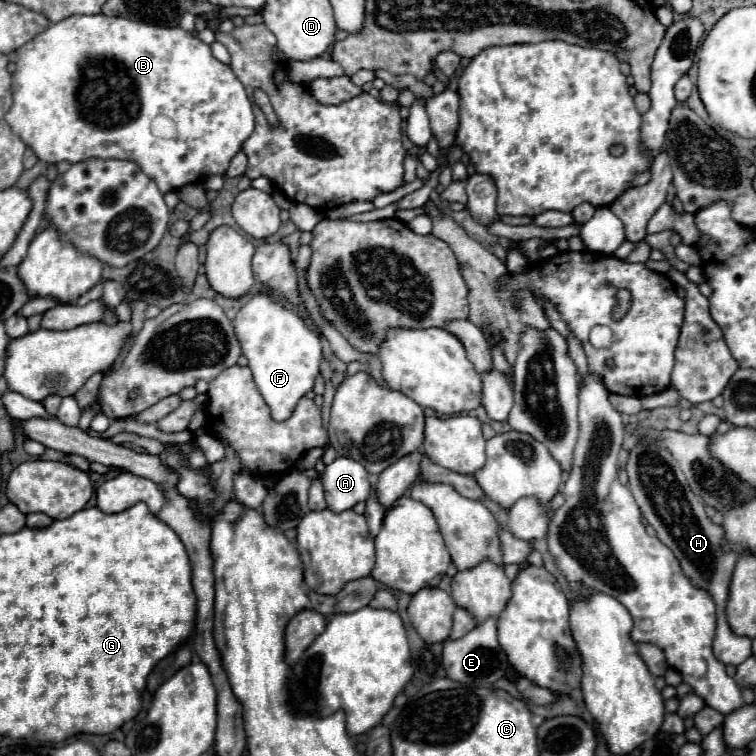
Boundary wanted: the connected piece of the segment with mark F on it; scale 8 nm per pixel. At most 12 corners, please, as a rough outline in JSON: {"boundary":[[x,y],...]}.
{"boundary":[[269,293],[233,319],[275,421],[319,375],[321,337]]}

